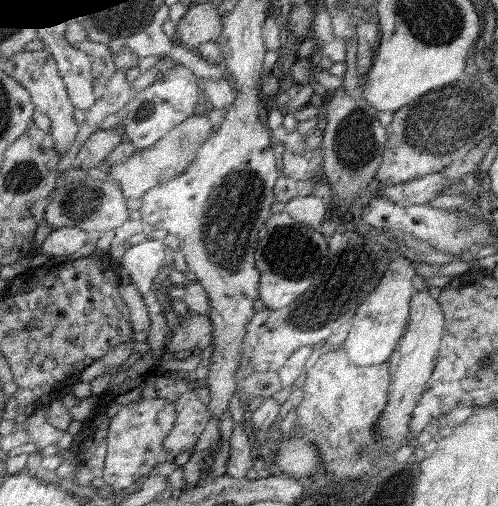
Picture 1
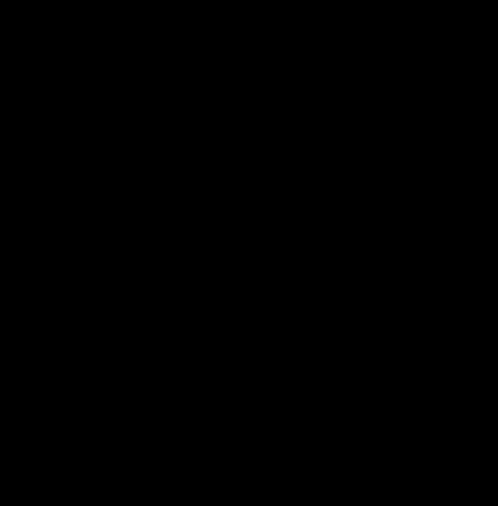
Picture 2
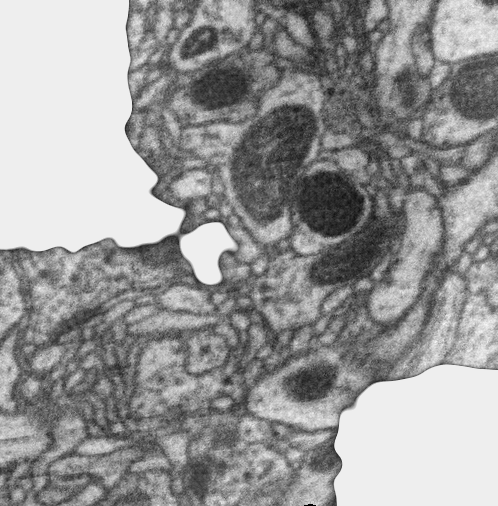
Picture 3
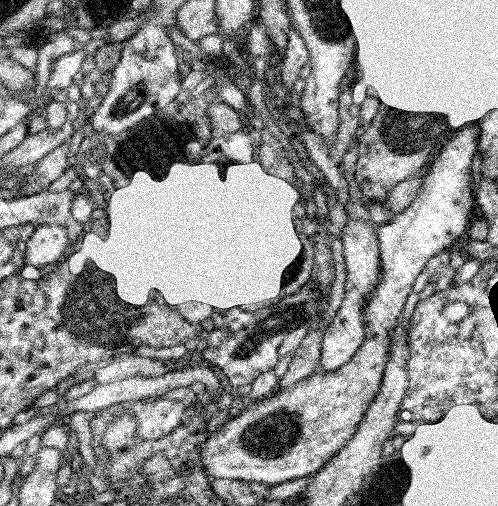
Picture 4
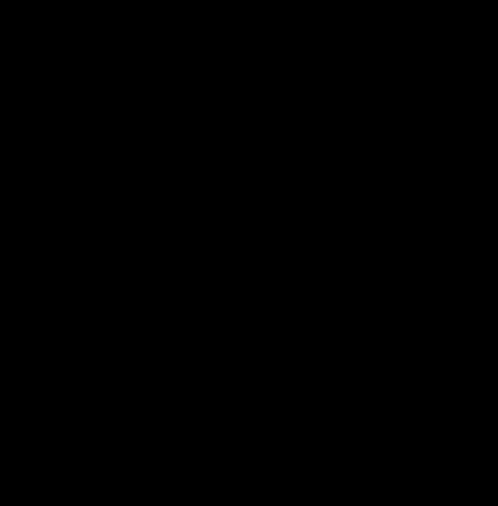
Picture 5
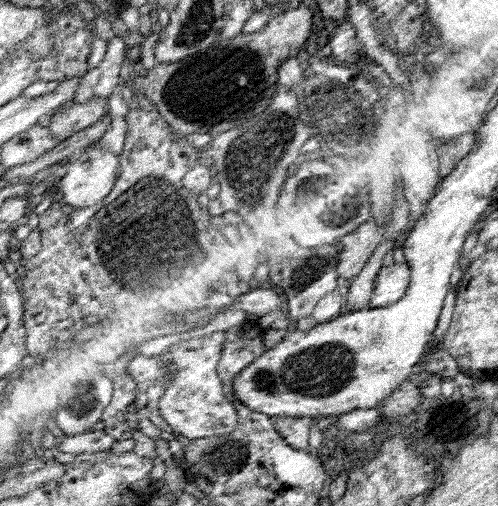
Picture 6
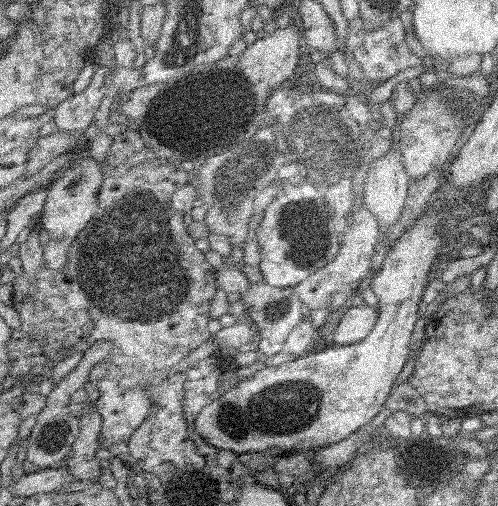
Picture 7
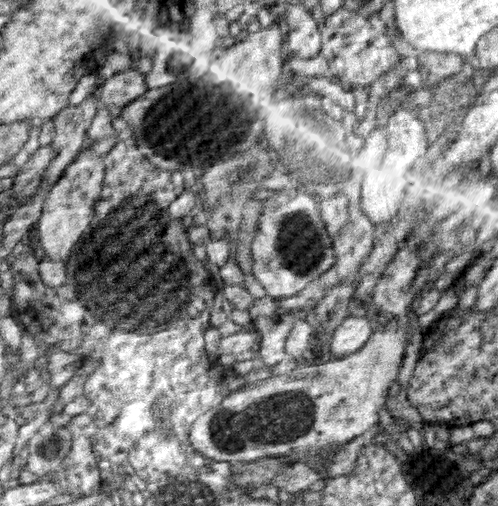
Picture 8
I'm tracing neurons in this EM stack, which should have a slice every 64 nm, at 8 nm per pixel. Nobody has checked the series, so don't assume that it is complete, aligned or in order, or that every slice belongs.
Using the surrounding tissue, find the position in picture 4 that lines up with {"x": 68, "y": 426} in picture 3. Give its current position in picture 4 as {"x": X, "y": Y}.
{"x": 35, "y": 504}

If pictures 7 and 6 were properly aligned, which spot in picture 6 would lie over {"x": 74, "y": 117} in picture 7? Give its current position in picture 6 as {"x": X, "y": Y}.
{"x": 91, "y": 92}

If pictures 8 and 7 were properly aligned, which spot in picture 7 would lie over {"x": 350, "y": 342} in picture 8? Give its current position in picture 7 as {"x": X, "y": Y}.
{"x": 354, "y": 333}

